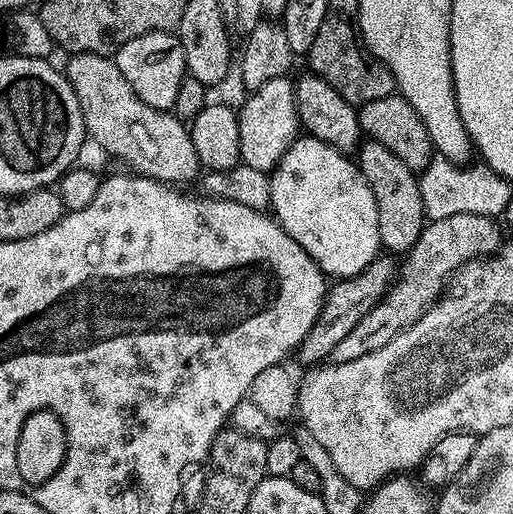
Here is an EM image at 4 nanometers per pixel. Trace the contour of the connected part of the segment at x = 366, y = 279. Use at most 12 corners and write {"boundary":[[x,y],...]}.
{"boundary":[[393,256],[327,288],[320,315],[296,351],[302,367],[330,352],[382,301]]}

